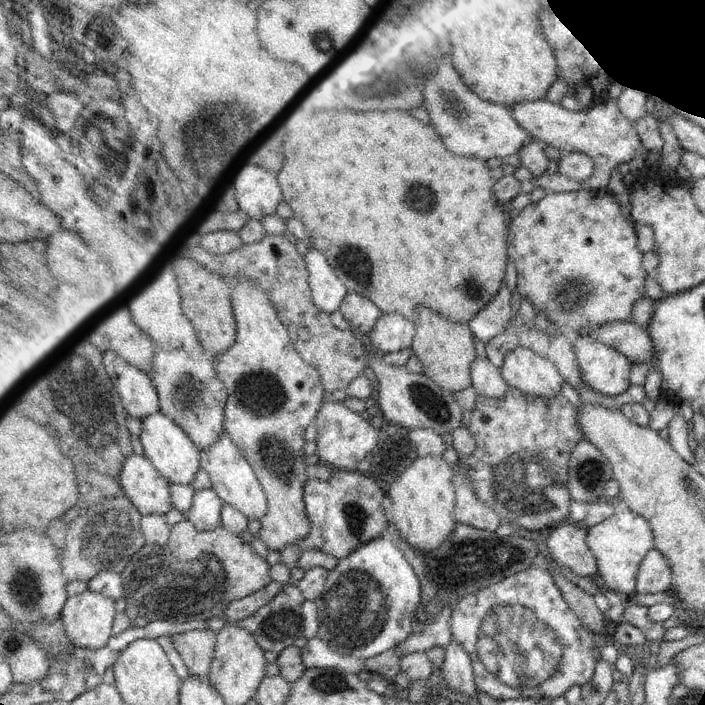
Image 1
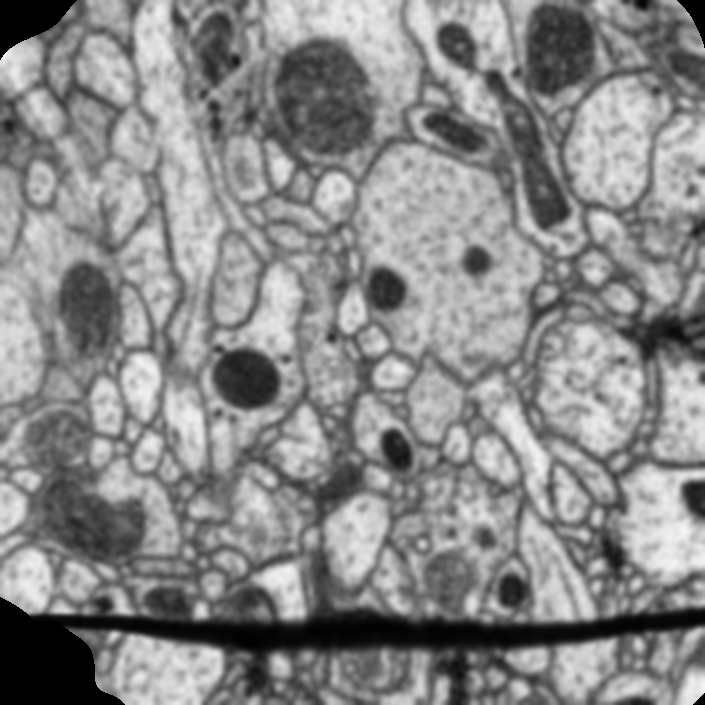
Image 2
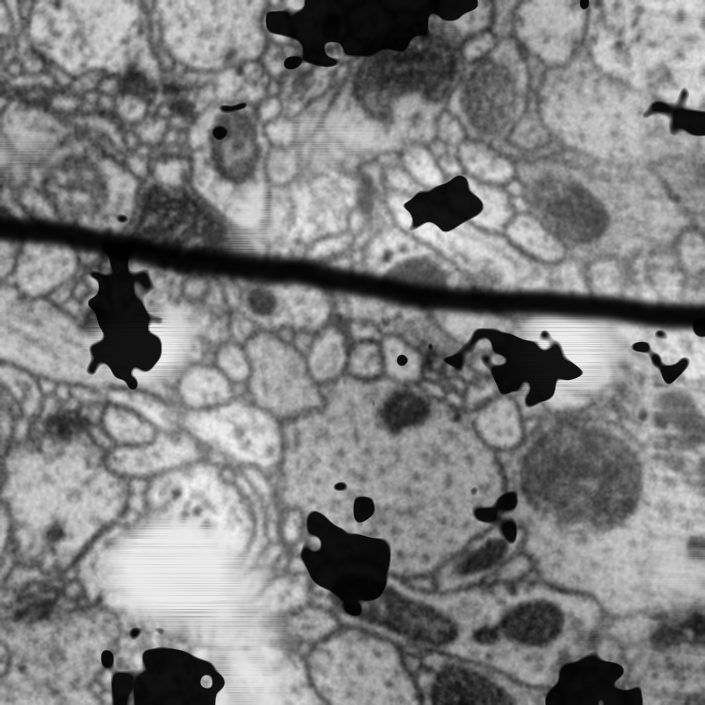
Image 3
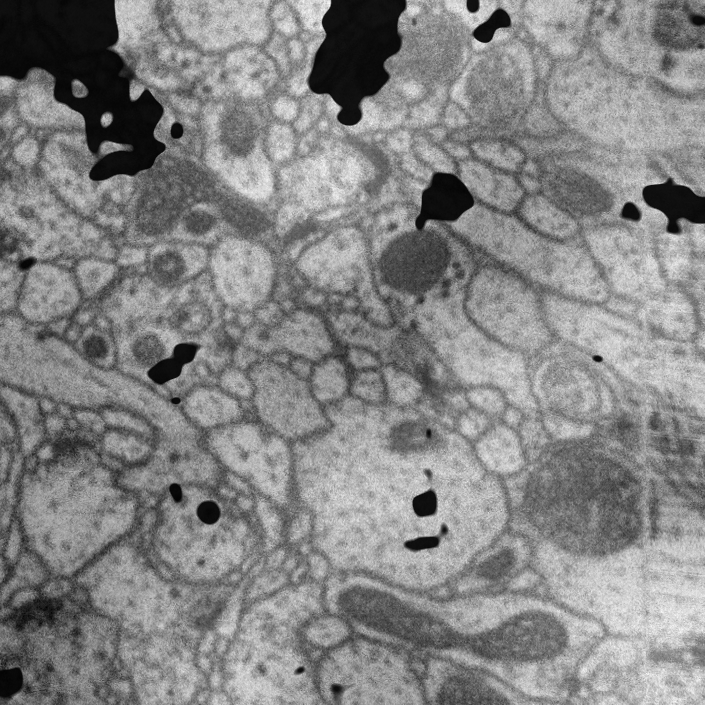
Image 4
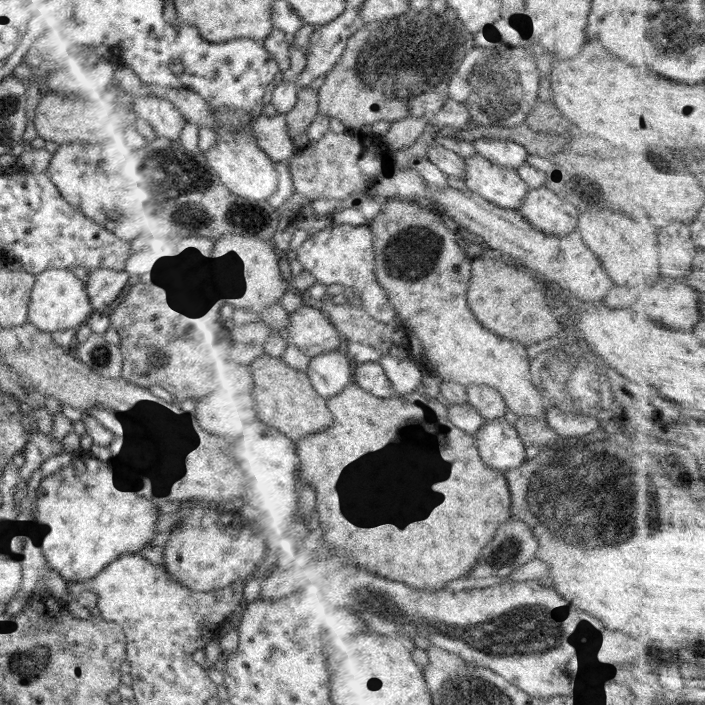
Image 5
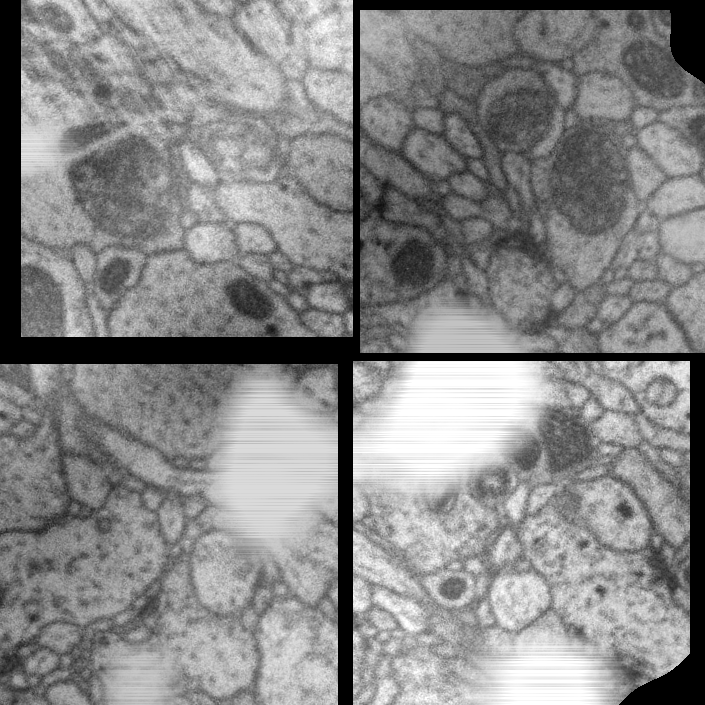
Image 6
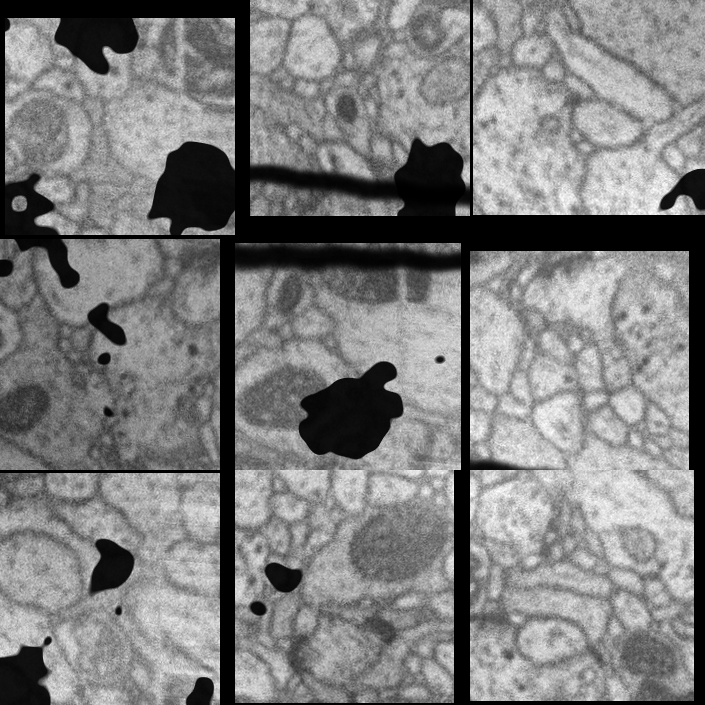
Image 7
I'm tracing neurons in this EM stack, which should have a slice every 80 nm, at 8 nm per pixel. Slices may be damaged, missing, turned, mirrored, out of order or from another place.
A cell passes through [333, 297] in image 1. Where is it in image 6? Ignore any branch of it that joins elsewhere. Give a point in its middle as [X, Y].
[331, 297]

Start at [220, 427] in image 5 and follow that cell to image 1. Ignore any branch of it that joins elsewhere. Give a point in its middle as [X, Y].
[532, 373]

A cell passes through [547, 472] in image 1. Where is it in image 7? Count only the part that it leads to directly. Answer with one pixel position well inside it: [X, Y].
[432, 135]

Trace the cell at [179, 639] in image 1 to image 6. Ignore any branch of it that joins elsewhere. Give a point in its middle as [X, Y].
[645, 177]

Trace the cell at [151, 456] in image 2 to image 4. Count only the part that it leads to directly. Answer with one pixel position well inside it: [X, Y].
[426, 149]

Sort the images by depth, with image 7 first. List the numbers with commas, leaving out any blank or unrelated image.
7, 6, 5, 4, 3, 2, 1

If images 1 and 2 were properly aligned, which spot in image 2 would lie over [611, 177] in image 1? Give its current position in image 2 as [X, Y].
[656, 326]

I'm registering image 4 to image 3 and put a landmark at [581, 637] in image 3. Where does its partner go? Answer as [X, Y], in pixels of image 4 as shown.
[580, 651]

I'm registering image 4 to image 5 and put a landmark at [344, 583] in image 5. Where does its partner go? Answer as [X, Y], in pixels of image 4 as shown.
[349, 590]

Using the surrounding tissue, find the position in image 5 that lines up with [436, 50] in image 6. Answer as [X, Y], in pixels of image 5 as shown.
[595, 138]

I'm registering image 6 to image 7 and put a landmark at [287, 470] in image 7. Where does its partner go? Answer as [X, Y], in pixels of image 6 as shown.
[699, 251]

